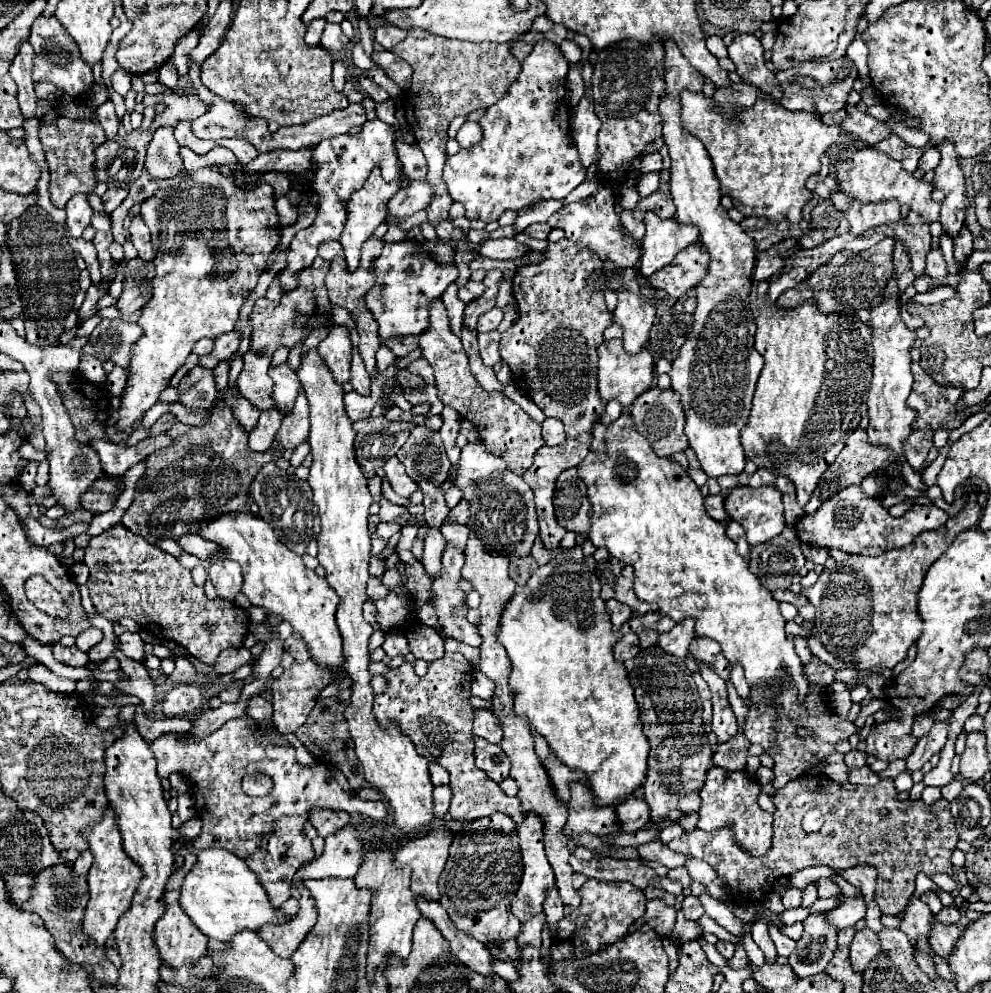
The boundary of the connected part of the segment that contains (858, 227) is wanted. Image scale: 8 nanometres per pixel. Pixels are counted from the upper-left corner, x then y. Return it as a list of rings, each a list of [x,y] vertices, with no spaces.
[[[835,192],[830,198],[836,209],[843,212],[851,224],[851,234],[865,234],[875,226],[897,222],[901,218],[899,204],[859,204],[842,192]]]

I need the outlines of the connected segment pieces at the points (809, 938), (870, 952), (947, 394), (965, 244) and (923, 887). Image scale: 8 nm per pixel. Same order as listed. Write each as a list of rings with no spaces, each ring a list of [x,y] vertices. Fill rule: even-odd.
[[[821,912],[809,914],[803,920],[803,926],[805,926],[805,932],[803,932],[801,940],[797,942],[795,952],[789,957],[791,964],[794,964],[792,961],[797,959],[799,961],[804,957],[807,959],[807,954],[813,954],[809,958],[819,958],[822,972],[825,970],[827,962],[831,960],[831,956],[835,954],[835,948],[837,948],[837,930],[823,920],[823,914]],[[813,944],[819,946],[819,954],[811,948]]]
[[[863,928],[855,934],[851,948],[849,948],[849,960],[853,970],[863,972],[873,960],[877,960],[881,948],[879,948],[879,938],[875,932],[871,932],[869,928]]]
[[[915,348],[911,350],[911,372],[915,378],[913,384],[913,392],[909,396],[909,406],[917,410],[917,420],[913,424],[913,428],[947,428],[947,430],[955,430],[959,428],[963,422],[957,422],[957,412],[955,412],[955,404],[961,398],[963,390],[961,388],[945,388],[939,386],[937,382],[927,382],[923,378],[923,370],[919,366],[919,358],[921,352]]]
[[[963,226],[963,230],[961,230],[961,234],[957,236],[957,240],[955,240],[955,260],[963,266],[965,264],[965,260],[971,256],[971,252],[973,252],[973,244],[971,244],[971,240],[973,240],[973,236],[971,236],[971,232]]]
[[[923,872],[919,873],[916,878],[916,888],[911,898],[920,898],[926,891],[936,892],[939,887]]]

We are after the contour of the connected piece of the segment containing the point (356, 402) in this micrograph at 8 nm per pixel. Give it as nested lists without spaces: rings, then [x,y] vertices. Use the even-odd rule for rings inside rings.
[[[391,364],[387,370],[379,372],[377,377],[372,380],[371,393],[369,396],[361,396],[357,392],[347,392],[345,394],[345,412],[347,416],[355,422],[355,420],[363,420],[371,414],[373,406],[381,400],[381,385],[383,382],[395,376],[399,372],[399,368],[395,364]]]

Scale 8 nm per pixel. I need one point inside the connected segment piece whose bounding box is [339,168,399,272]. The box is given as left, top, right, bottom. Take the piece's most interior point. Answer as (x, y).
(367, 206)

